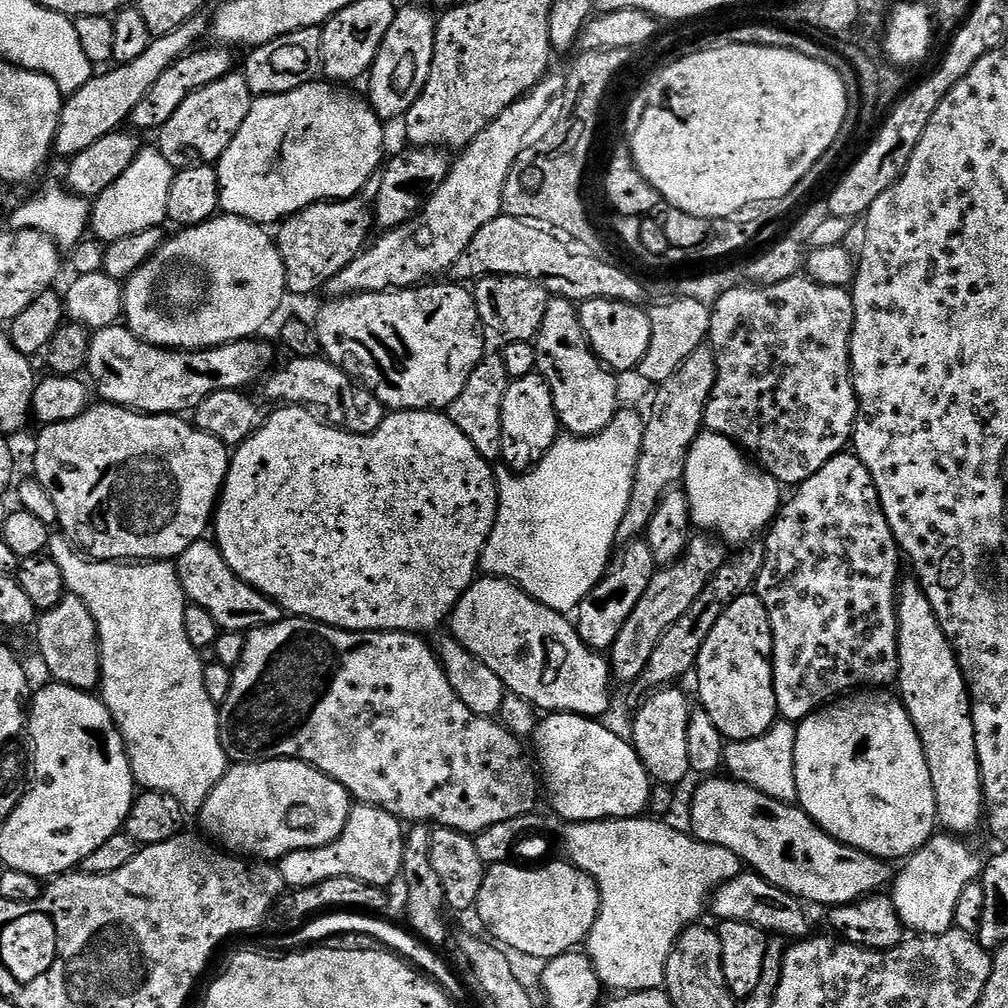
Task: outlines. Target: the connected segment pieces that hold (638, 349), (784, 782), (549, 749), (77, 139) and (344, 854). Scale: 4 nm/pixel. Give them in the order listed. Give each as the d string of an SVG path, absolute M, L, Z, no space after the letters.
M586 300L578 311L588 347L605 368L616 374L639 369L646 346L650 346L650 318L643 307L617 300Z
M780 720L756 738L734 740L723 745L723 767L743 784L754 786L764 794L784 803L796 797L797 780L794 778L794 742L796 727L791 721Z
M554 712L545 715L536 725L530 743L536 747L535 763L538 765L542 784L548 787L548 800L564 822L577 820L630 820L647 809L653 781L635 748L627 739L611 732L599 719L579 716L573 712Z
M196 18L190 19L188 20L187 23L181 25L180 28L174 29L172 33L168 33L165 36L155 37L155 39L153 39L152 41L152 44L150 46L146 46L146 51L144 51L144 53L142 53L140 57L134 58L134 62L126 62L125 64L116 64L115 66L109 67L107 70L104 70L104 71L109 70L109 72L104 72L101 74L101 76L100 73L93 75L92 80L90 82L86 82L86 86L82 86L82 90L78 90L77 92L71 93L71 95L69 95L67 99L63 101L62 107L60 109L60 121L57 123L56 126L56 139L54 141L55 155L57 157L60 155L64 156L64 158L71 158L77 155L77 153L79 153L80 151L84 150L86 147L90 146L92 143L97 142L97 140L102 138L104 135L108 135L111 132L117 131L117 129L119 129L121 125L123 125L120 123L122 123L123 120L125 123L125 121L127 121L129 117L131 117L134 106L136 106L138 102L140 102L142 98L145 96L145 94L148 93L150 86L152 86L154 82L156 82L158 78L162 76L164 71L167 70L170 67L170 65L173 64L173 62L179 60L181 56L193 51L195 44L192 43L194 43L195 40L198 39L200 36L200 24L198 21L199 19Z
M357 803L348 809L348 821L338 834L334 842L330 842L321 848L307 848L306 850L294 850L286 854L278 862L280 876L289 889L305 888L314 886L318 882L326 882L330 878L354 878L363 884L369 884L375 888L387 889L388 884L392 884L401 879L400 866L402 854L404 853L404 838L406 835L405 825L394 814L382 810L379 804Z

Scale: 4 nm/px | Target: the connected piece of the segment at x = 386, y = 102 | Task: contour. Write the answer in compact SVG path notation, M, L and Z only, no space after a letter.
M401 5L397 9L366 80L366 98L376 115L383 121L389 122L388 120L394 117L403 117L424 89L429 76L429 66L433 62L435 21L435 17L431 17L420 6Z

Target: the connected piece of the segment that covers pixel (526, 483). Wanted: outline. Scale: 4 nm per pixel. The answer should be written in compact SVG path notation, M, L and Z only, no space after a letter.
M620 410L596 436L561 435L552 449L526 472L497 471L496 521L480 551L479 571L511 580L550 610L575 613L584 597L603 579L614 555L618 544L616 531L630 502L643 433L641 413L639 416L636 410Z

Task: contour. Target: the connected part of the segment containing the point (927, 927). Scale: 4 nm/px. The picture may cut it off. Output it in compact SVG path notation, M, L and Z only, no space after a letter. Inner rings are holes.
M955 834L933 835L914 855L903 861L904 869L897 876L895 873L890 895L898 910L898 918L909 933L937 936L954 927L954 910L959 895L965 886L971 880L977 879L982 872L982 860L976 857L975 850L968 842Z

